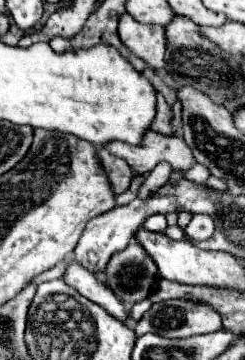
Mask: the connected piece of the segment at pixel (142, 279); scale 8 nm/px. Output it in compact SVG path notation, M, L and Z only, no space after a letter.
M134 239L124 251L116 253L110 259L106 275L108 287L124 303L136 303L148 297L158 281L158 269L154 261L146 257L144 249Z

